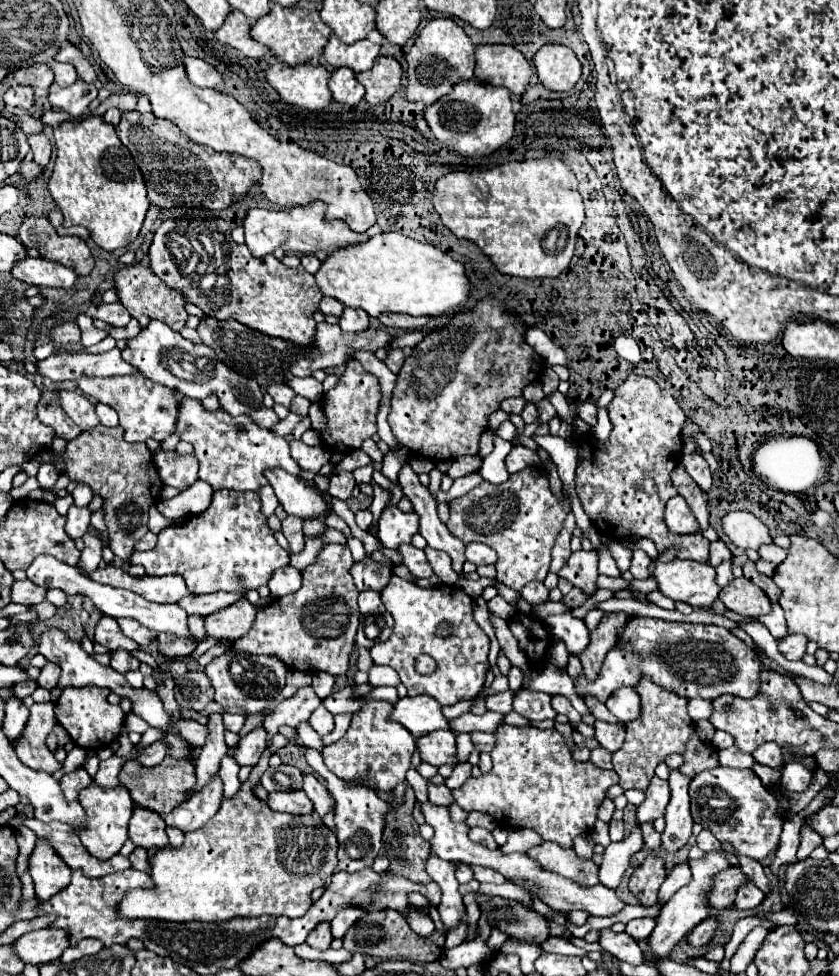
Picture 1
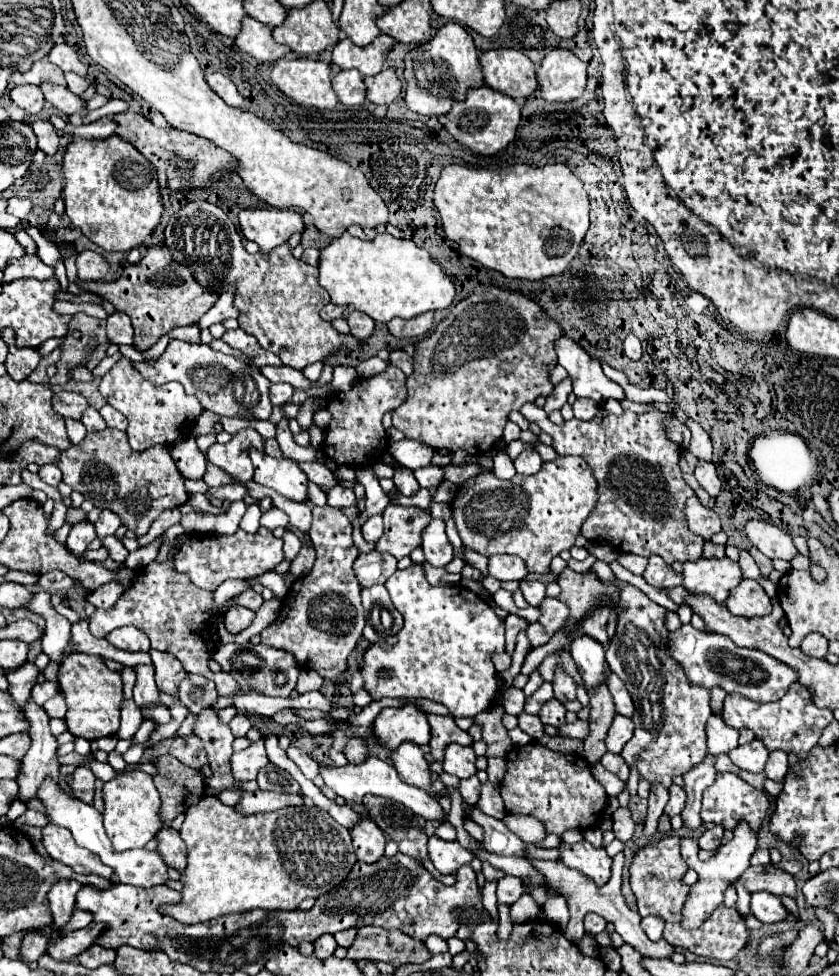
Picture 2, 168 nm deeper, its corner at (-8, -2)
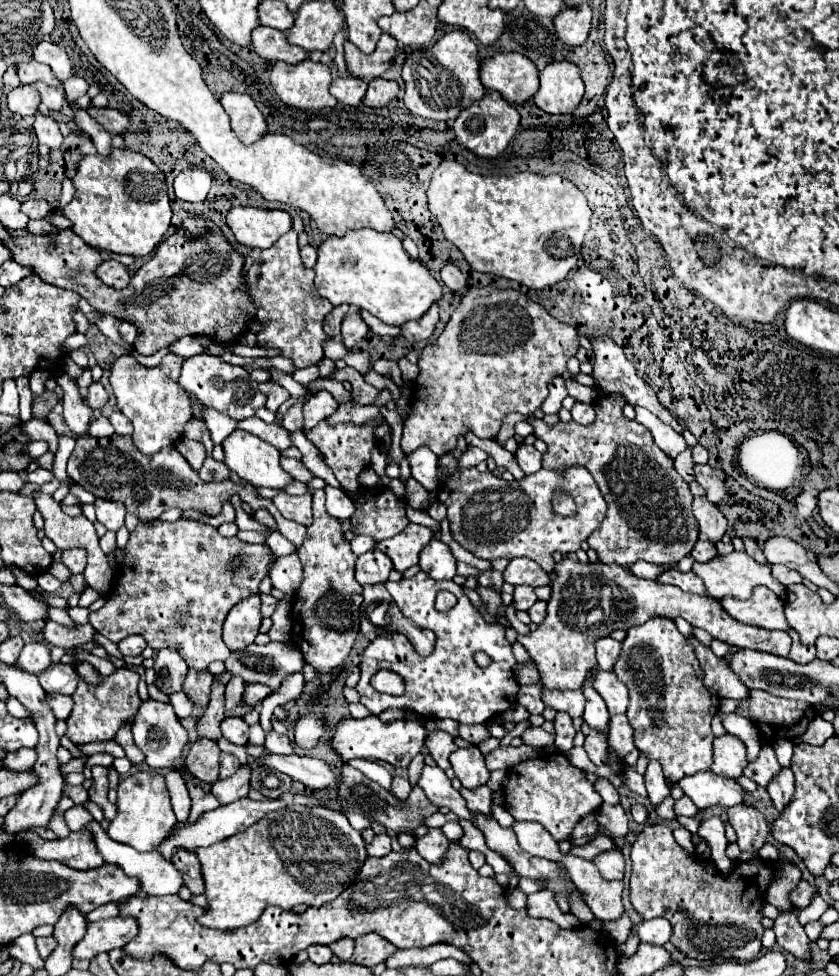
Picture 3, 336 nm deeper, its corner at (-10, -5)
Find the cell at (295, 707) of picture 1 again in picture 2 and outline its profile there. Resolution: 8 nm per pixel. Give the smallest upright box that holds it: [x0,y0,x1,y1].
[161,797,357,925]

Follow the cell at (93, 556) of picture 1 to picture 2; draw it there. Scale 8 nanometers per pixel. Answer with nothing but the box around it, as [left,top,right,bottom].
[95,509,121,539]

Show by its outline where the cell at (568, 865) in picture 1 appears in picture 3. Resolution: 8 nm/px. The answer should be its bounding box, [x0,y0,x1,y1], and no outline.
[593,850,625,880]

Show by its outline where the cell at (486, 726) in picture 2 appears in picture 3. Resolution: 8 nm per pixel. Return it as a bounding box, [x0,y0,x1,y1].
[459,724,491,744]

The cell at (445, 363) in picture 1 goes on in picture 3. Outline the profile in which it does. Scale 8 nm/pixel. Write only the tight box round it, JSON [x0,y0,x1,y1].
[401,288,579,456]

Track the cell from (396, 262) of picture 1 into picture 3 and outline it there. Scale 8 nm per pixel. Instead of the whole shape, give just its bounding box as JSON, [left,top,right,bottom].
[315,228,443,326]

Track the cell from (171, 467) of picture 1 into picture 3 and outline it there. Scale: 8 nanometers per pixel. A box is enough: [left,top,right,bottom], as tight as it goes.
[175,438,207,470]

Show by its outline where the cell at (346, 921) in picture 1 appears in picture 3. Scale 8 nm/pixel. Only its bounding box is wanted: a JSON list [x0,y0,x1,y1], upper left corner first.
[329,938,353,960]

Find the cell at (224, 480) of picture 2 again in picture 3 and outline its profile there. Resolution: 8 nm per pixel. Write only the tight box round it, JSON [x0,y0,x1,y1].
[273,492,313,526]

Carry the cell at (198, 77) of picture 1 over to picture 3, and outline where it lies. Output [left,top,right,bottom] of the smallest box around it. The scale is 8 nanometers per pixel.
[219,92,267,144]

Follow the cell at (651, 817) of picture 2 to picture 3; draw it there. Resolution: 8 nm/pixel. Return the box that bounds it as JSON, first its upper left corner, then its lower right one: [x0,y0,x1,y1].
[645,762,671,808]

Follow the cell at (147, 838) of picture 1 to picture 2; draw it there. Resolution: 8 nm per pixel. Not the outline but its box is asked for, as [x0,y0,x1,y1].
[157,827,187,873]

